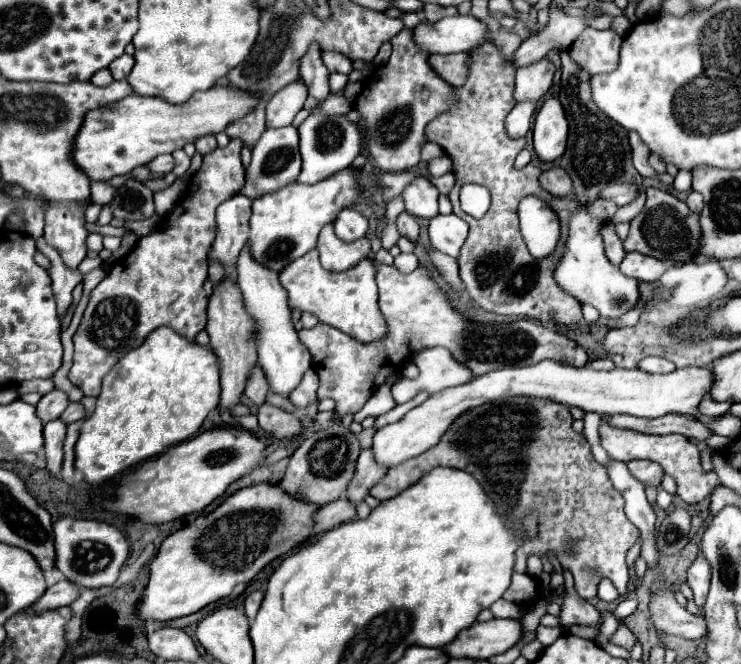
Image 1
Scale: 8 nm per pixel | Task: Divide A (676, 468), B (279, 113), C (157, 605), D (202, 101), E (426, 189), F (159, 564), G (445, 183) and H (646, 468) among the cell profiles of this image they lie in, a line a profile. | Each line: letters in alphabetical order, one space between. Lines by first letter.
A
B
C F
D
E
G
H

